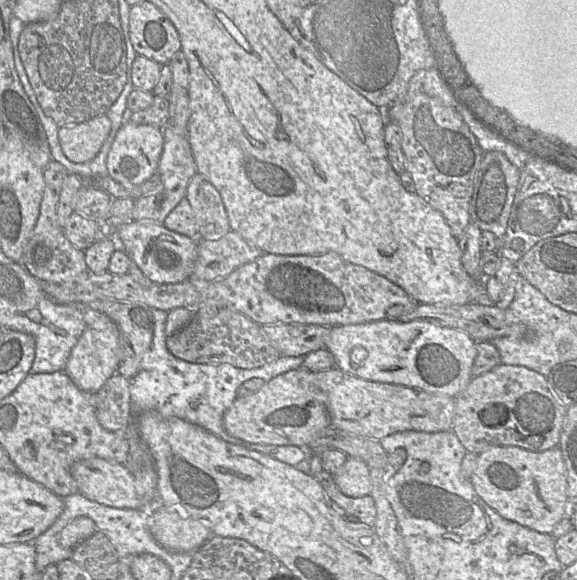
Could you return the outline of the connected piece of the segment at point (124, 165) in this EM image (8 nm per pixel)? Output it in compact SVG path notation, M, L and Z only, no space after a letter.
M125 122L118 130L107 157L108 175L123 186L138 186L157 173L163 152L163 130L150 125Z

